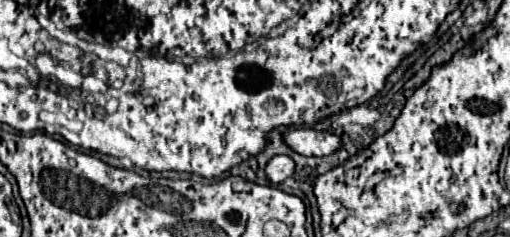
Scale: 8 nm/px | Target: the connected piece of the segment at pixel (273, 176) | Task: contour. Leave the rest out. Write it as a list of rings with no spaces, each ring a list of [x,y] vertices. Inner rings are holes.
[[[276,155],[276,157],[272,157],[270,163],[268,163],[268,167],[266,167],[266,175],[268,175],[268,179],[274,185],[278,185],[284,179],[292,177],[292,173],[294,173],[294,161],[288,155]]]

